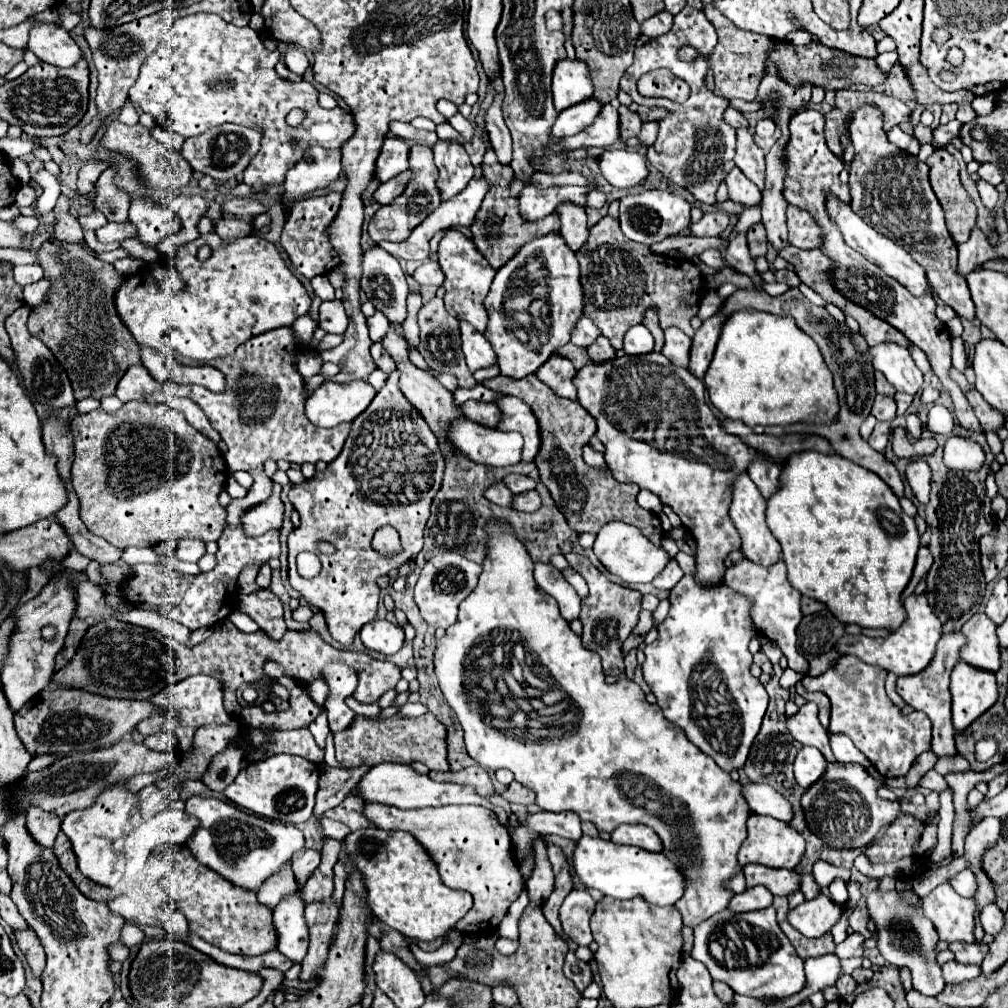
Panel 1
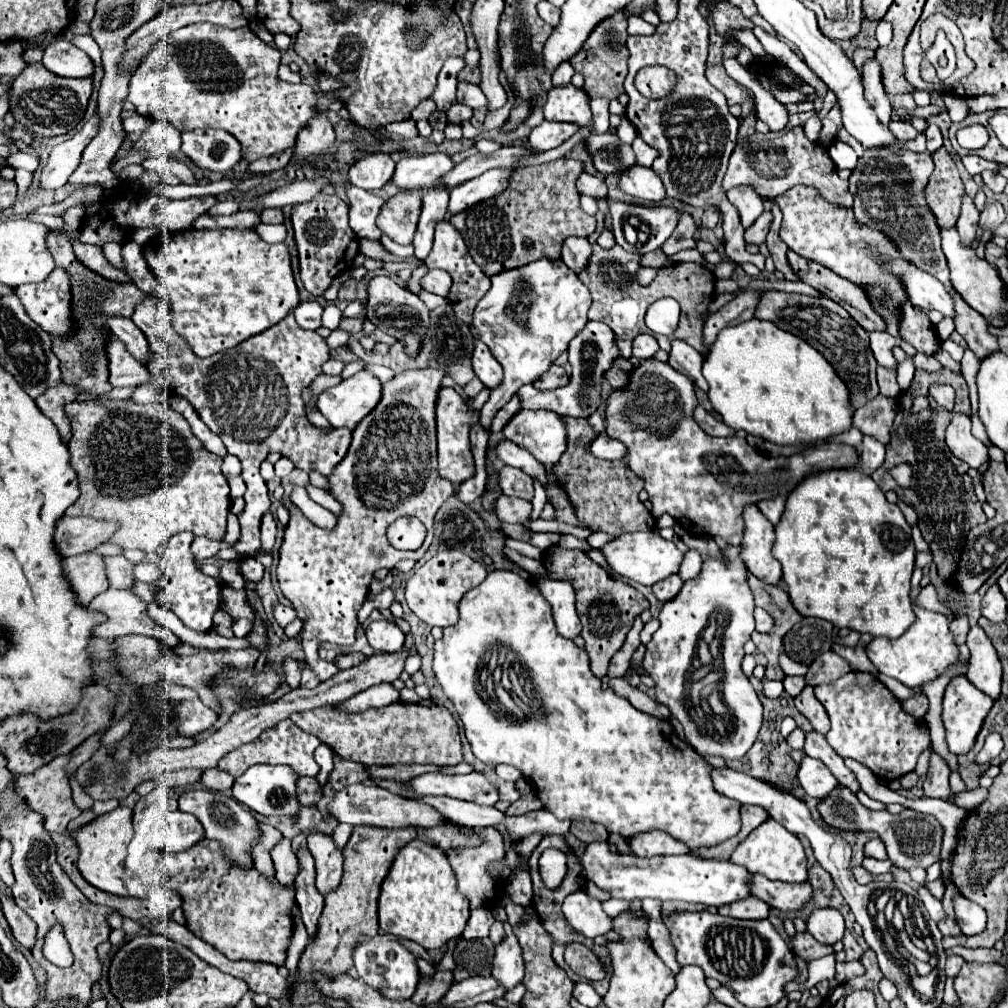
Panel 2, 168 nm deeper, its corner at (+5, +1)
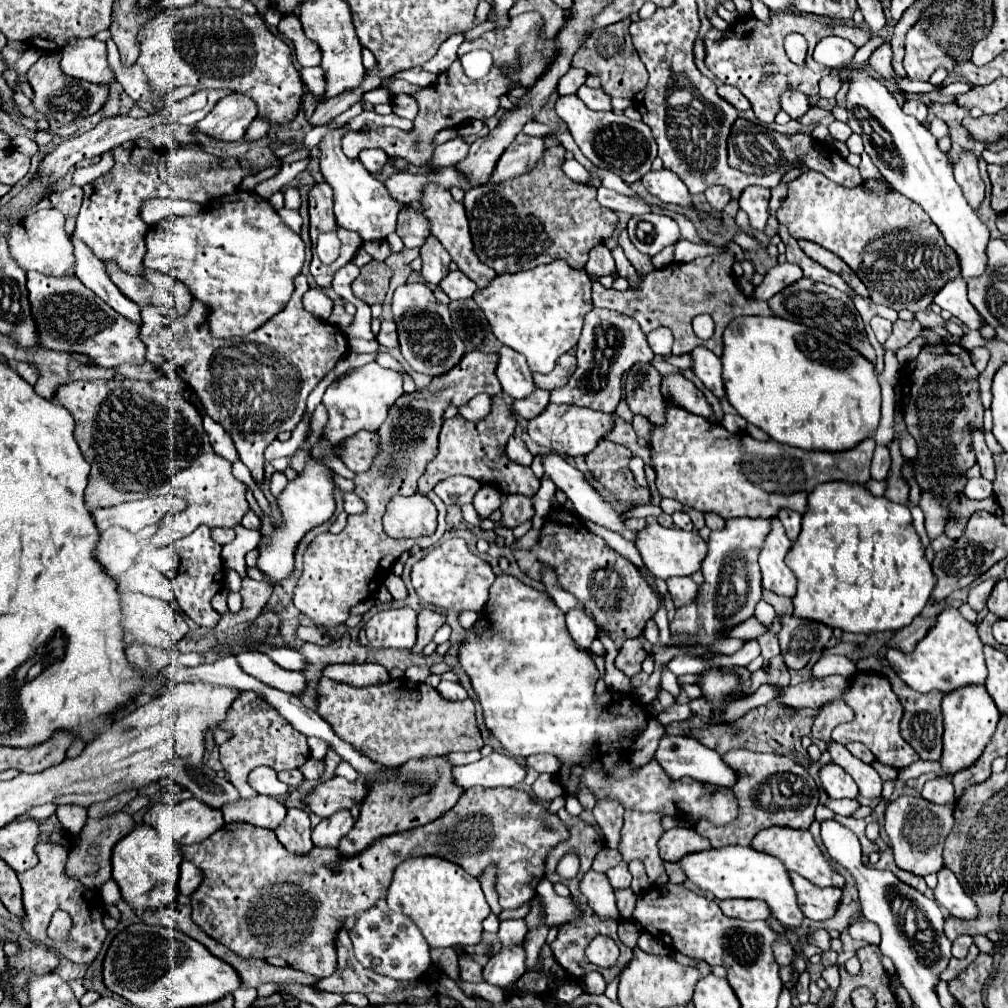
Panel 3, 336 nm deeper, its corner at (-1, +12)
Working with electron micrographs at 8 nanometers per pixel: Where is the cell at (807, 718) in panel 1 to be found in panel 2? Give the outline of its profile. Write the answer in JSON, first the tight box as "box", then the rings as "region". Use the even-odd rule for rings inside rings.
{"box":[804,731,860,793],"region":[[[810,731],[806,733],[806,743],[804,743],[804,753],[814,757],[814,759],[820,759],[830,771],[832,775],[846,787],[850,787],[854,793],[860,789],[856,777],[850,773],[850,769],[844,765],[842,757],[834,753],[834,749],[828,745],[828,741],[824,739],[824,735],[820,735],[818,731]]]}

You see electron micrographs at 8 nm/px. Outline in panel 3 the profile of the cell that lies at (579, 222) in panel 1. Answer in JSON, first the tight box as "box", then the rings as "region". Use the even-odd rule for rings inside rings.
{"box":[586,244,616,276],"region":[[[600,244],[600,246],[594,246],[590,250],[590,260],[586,264],[586,272],[596,274],[596,276],[608,276],[608,274],[616,272],[614,258],[606,246]]]}

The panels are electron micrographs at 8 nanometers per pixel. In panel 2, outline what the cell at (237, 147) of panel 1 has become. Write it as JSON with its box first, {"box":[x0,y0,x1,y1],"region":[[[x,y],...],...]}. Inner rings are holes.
{"box":[182,129,242,173],"region":[[[196,129],[182,133],[182,153],[200,169],[222,173],[242,161],[240,143],[222,129]]]}

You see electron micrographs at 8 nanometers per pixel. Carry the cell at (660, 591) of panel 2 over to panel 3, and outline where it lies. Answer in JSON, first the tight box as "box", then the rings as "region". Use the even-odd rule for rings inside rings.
{"box":[666,576,698,608],"region":[[[690,576],[670,578],[670,580],[666,580],[666,584],[668,584],[670,596],[672,596],[676,608],[694,602],[694,598],[696,598],[696,594],[698,594],[698,586],[694,584],[694,580],[692,580]]]}

